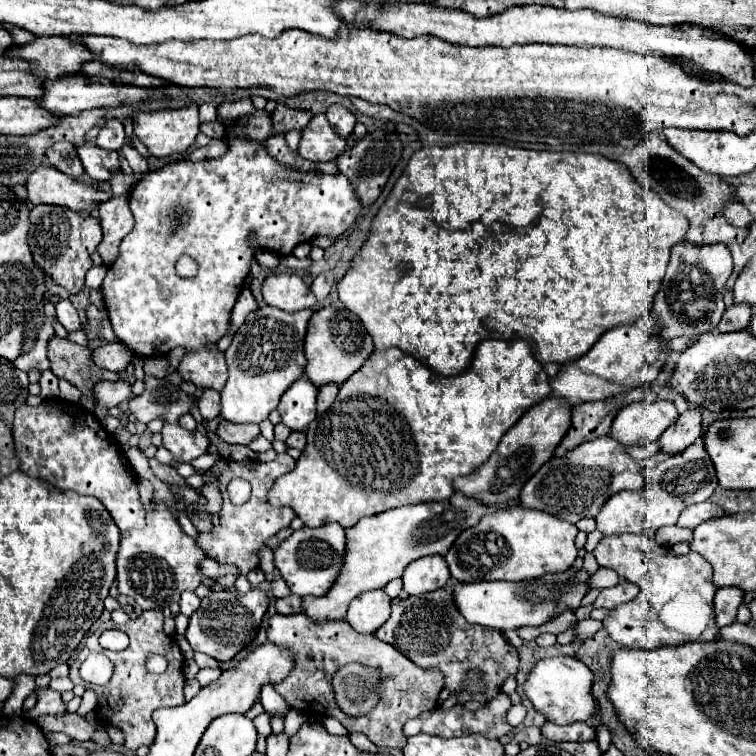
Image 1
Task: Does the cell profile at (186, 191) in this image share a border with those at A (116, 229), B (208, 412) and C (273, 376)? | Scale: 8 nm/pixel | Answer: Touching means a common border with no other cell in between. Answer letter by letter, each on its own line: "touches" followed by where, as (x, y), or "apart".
A: touches (127, 233)
B: touches (212, 388)
C: touches (227, 371)

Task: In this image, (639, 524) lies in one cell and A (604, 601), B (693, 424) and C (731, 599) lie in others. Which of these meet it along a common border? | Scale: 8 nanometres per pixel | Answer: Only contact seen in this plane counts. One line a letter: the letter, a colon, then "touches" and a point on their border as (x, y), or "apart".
A: apart
B: touches (687, 447)
C: apart

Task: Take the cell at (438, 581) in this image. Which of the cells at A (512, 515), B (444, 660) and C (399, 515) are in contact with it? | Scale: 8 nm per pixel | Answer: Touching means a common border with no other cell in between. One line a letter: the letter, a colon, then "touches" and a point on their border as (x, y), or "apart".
A: touches (447, 568)
B: touches (431, 591)
C: touches (420, 558)

